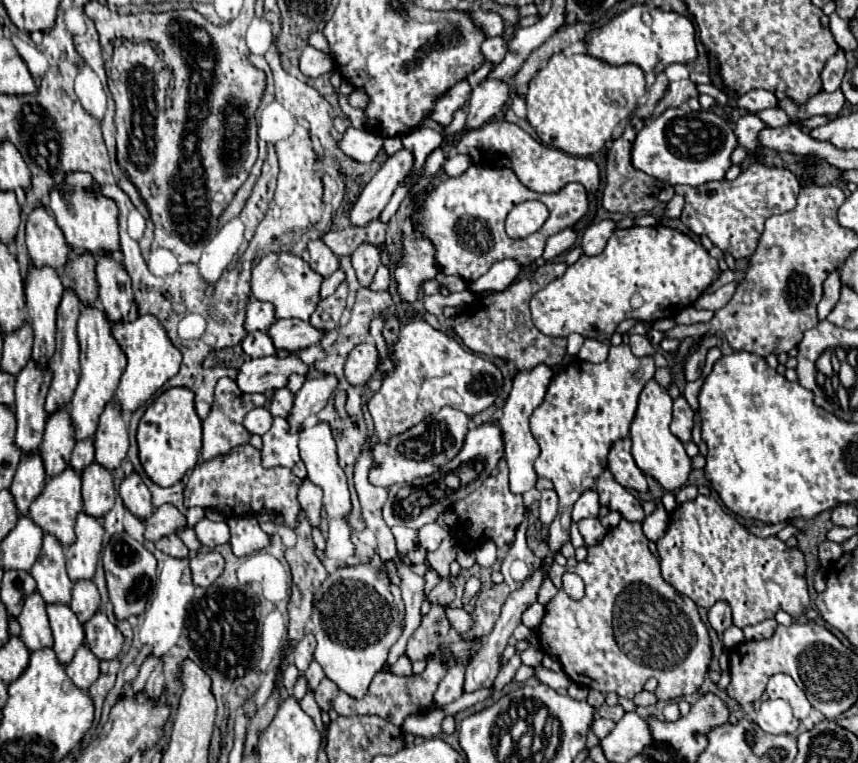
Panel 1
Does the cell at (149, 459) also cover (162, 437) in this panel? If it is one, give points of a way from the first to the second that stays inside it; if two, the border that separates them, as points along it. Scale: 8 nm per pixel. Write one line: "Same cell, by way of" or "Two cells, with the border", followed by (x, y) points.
Same cell, by way of (157, 450)

